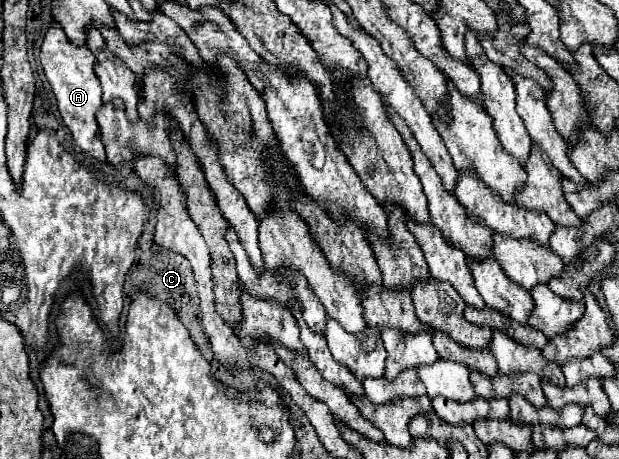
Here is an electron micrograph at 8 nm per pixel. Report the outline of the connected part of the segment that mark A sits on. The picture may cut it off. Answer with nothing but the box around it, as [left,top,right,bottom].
[40,23,106,161]

